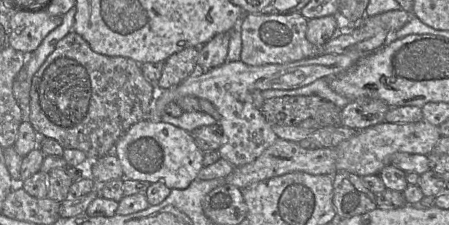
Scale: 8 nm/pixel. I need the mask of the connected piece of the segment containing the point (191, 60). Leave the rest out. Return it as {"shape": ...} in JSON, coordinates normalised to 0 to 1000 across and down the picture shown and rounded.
{"shape":[[[419,209],[381,244],[365,280],[361,333],[350,373],[361,396],[392,382],[439,311],[443,213]]]}

